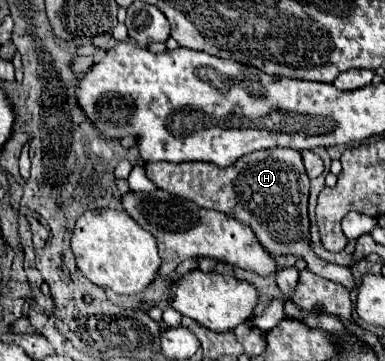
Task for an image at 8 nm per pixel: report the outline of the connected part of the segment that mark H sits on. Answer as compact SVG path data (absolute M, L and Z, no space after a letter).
M291 148L259 150L239 158L233 166L227 168L219 168L211 162L147 162L145 174L151 182L169 194L193 200L201 208L227 212L237 220L247 222L263 248L267 248L267 252L273 256L299 254L307 262L307 270L327 280L339 282L347 290L353 290L355 278L351 276L351 268L323 262L309 248L309 178L305 174L301 152Z

